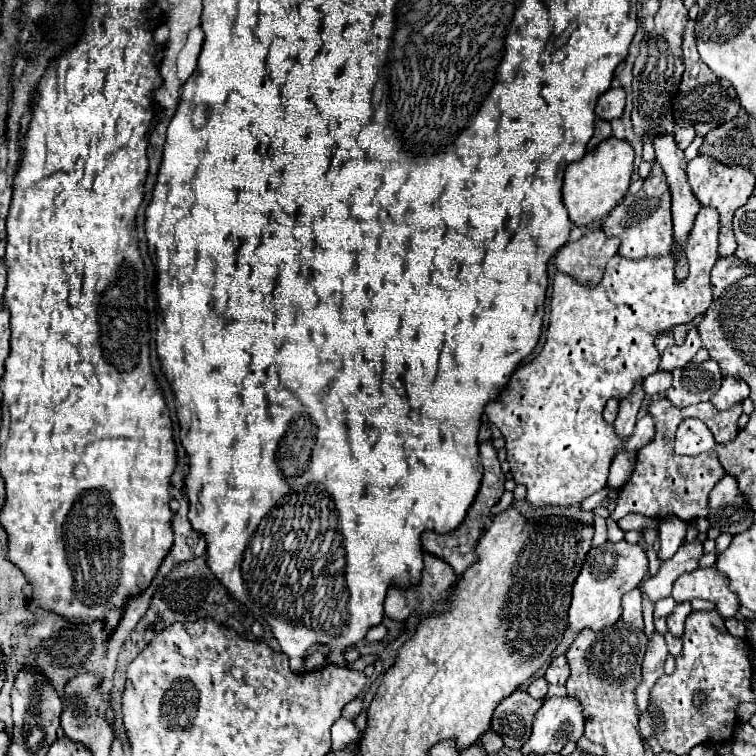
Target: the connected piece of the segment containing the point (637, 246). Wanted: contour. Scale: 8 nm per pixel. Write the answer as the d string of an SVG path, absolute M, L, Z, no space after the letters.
M655 162L649 178L643 182L643 188L637 194L627 194L621 204L617 204L611 214L599 226L607 236L615 236L621 240L619 254L631 260L641 260L649 256L667 256L673 244L673 228L671 228L671 200L669 188L661 174L661 166Z

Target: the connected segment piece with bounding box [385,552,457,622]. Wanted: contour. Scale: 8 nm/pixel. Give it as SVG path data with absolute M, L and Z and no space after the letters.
M425 552L423 556L425 568L421 582L411 588L397 588L391 586L385 600L385 614L393 620L405 622L411 612L417 612L419 616L425 616L427 612L441 610L447 590L457 582L457 576L445 560Z

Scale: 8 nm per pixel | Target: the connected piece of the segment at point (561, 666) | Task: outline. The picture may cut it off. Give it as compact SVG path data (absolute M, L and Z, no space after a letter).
M557 656L557 658L551 662L551 666L547 668L545 680L547 680L549 684L563 686L563 684L567 682L567 678L569 678L569 666L567 666L567 660L565 660L565 656Z

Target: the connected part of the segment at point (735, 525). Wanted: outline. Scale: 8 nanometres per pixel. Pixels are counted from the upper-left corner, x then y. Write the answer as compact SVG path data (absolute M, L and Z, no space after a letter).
M729 474L709 494L709 522L727 534L745 532L753 524L753 510L745 504L737 480Z

